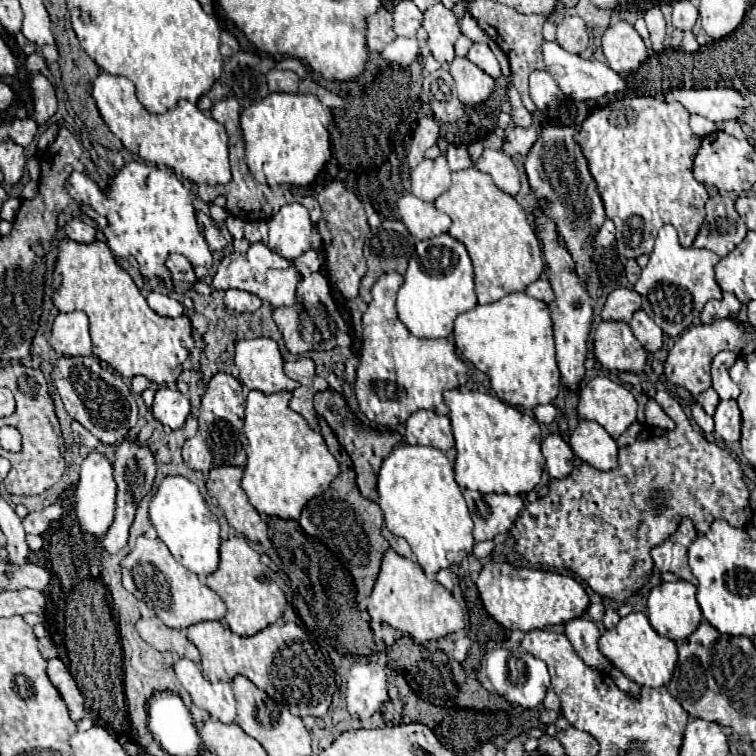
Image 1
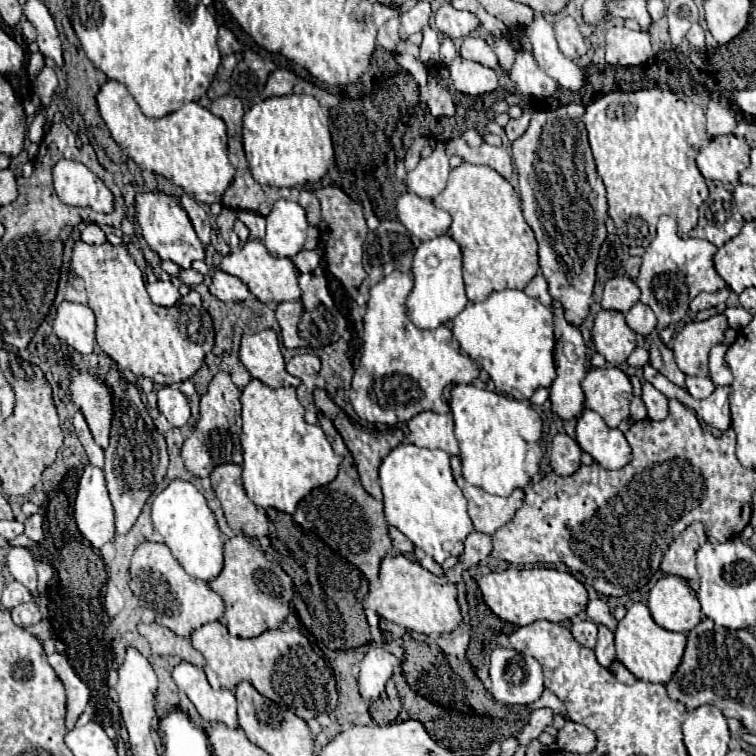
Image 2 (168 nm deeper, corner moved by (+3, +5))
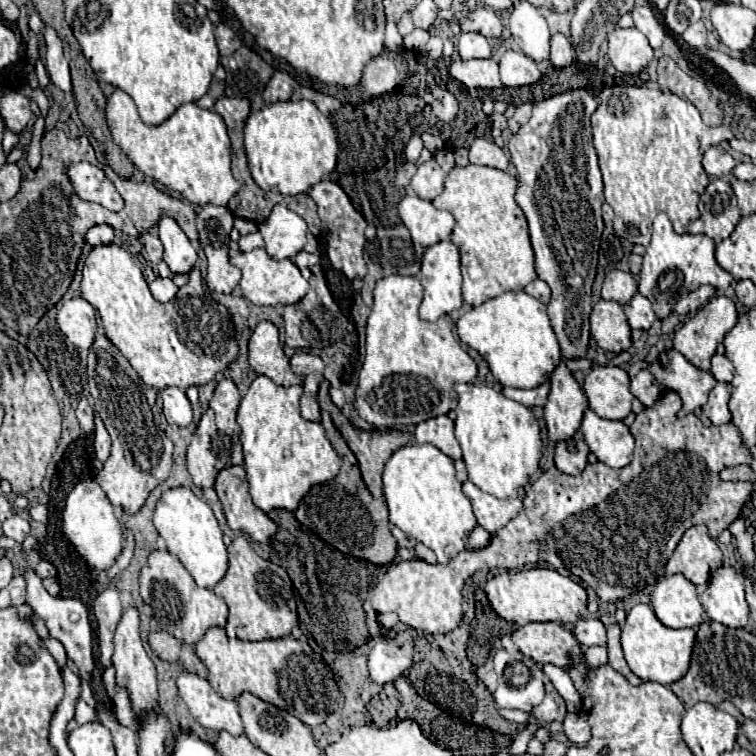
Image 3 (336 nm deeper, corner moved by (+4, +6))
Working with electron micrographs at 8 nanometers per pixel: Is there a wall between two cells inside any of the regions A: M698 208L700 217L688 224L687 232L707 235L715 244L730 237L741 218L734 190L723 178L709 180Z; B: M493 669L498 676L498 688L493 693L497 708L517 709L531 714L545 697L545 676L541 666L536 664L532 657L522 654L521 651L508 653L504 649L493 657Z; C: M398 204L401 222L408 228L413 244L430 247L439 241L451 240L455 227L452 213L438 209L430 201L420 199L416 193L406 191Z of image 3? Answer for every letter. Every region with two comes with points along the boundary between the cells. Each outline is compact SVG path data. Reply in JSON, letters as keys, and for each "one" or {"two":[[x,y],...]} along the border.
{"A":"one","B":"one","C":"one"}

